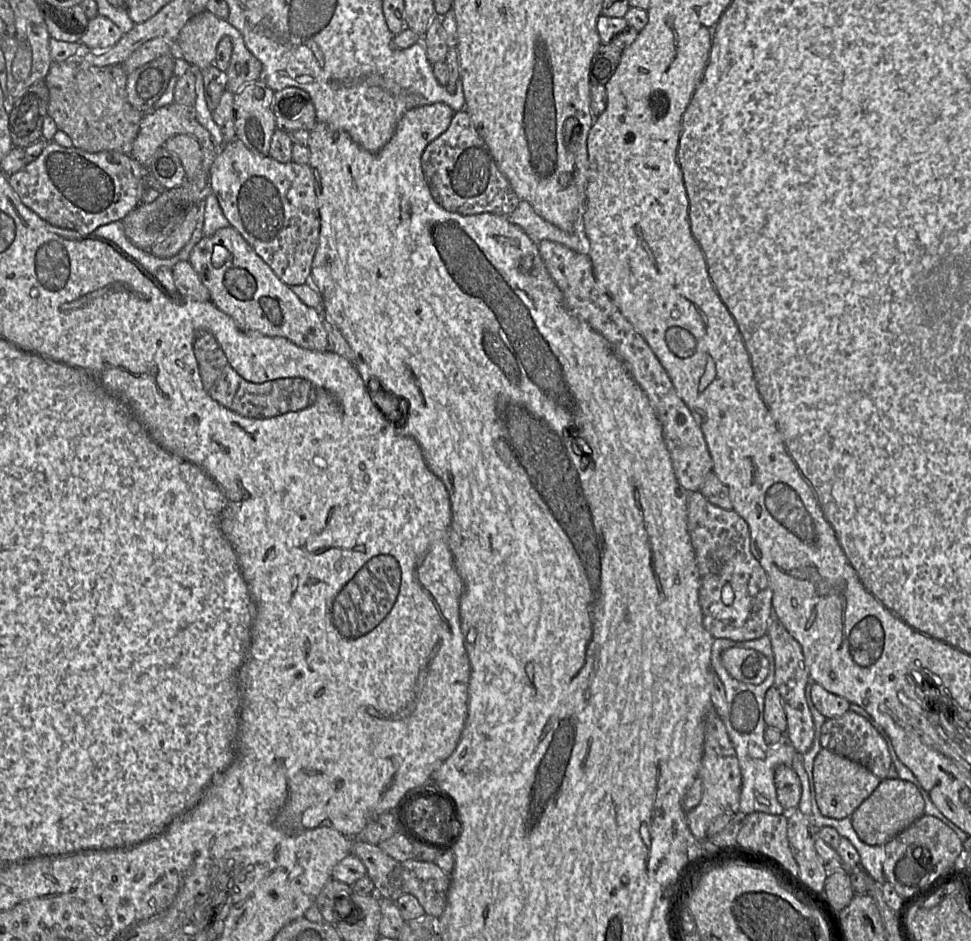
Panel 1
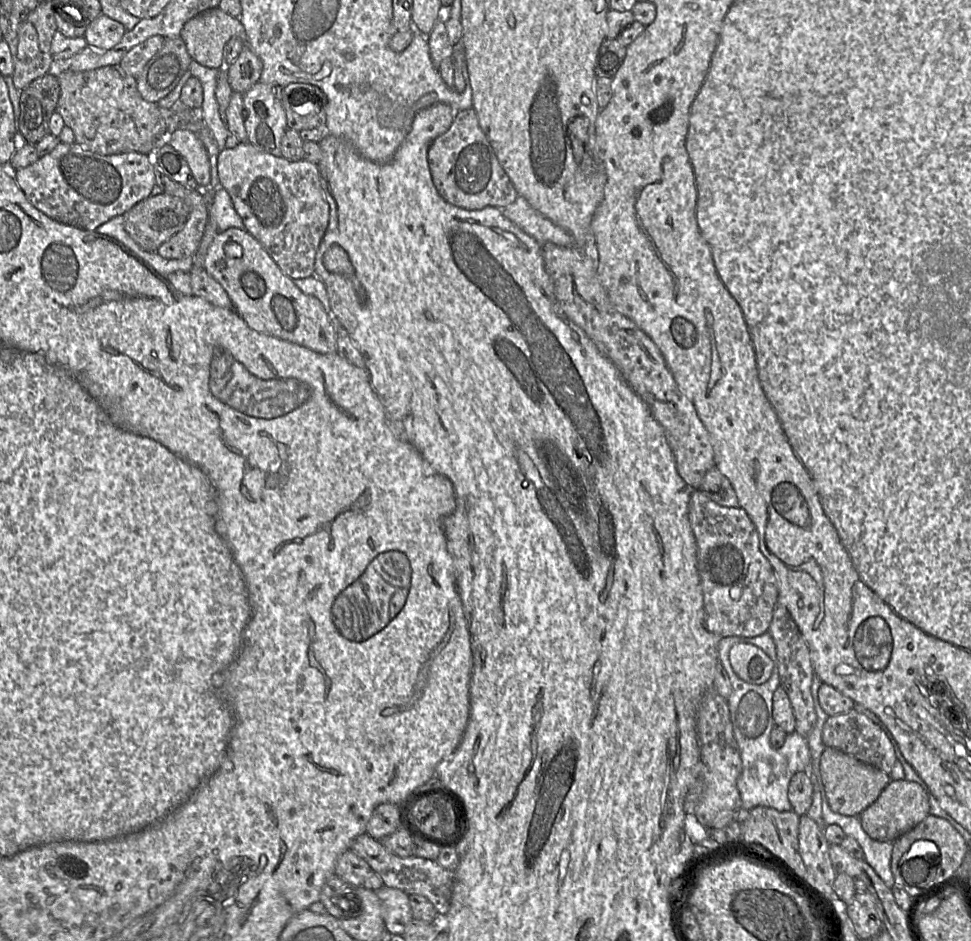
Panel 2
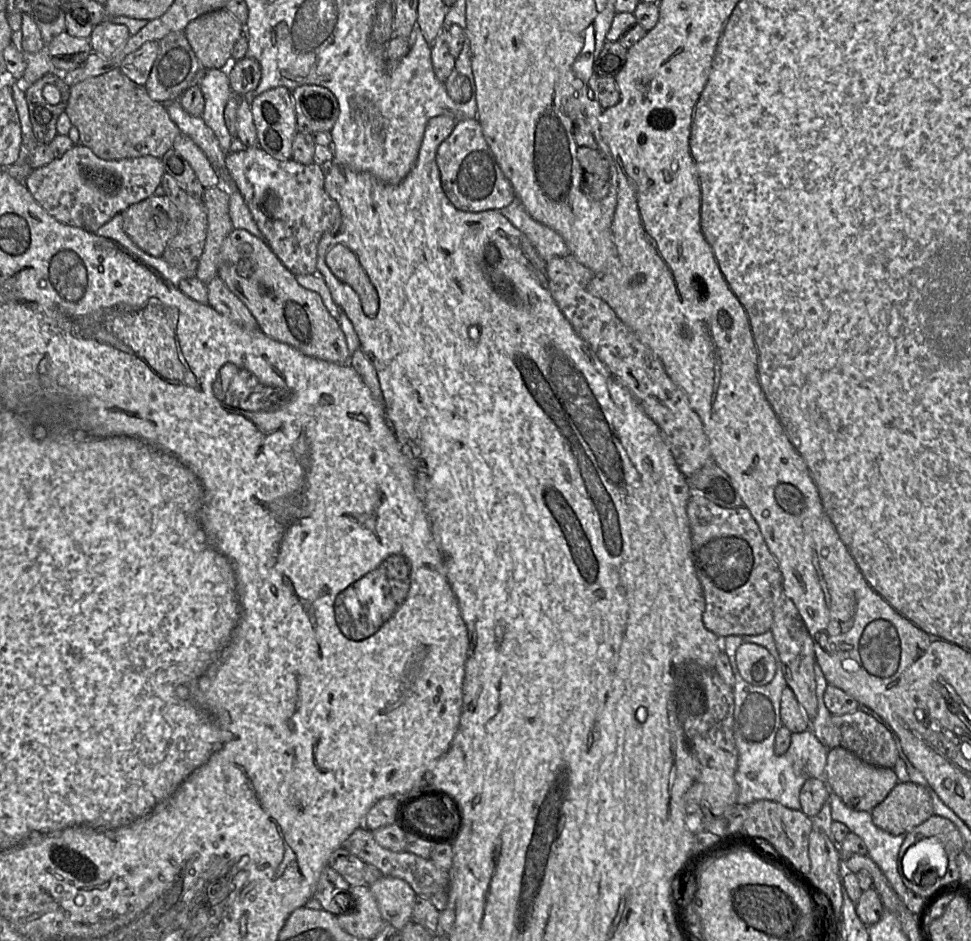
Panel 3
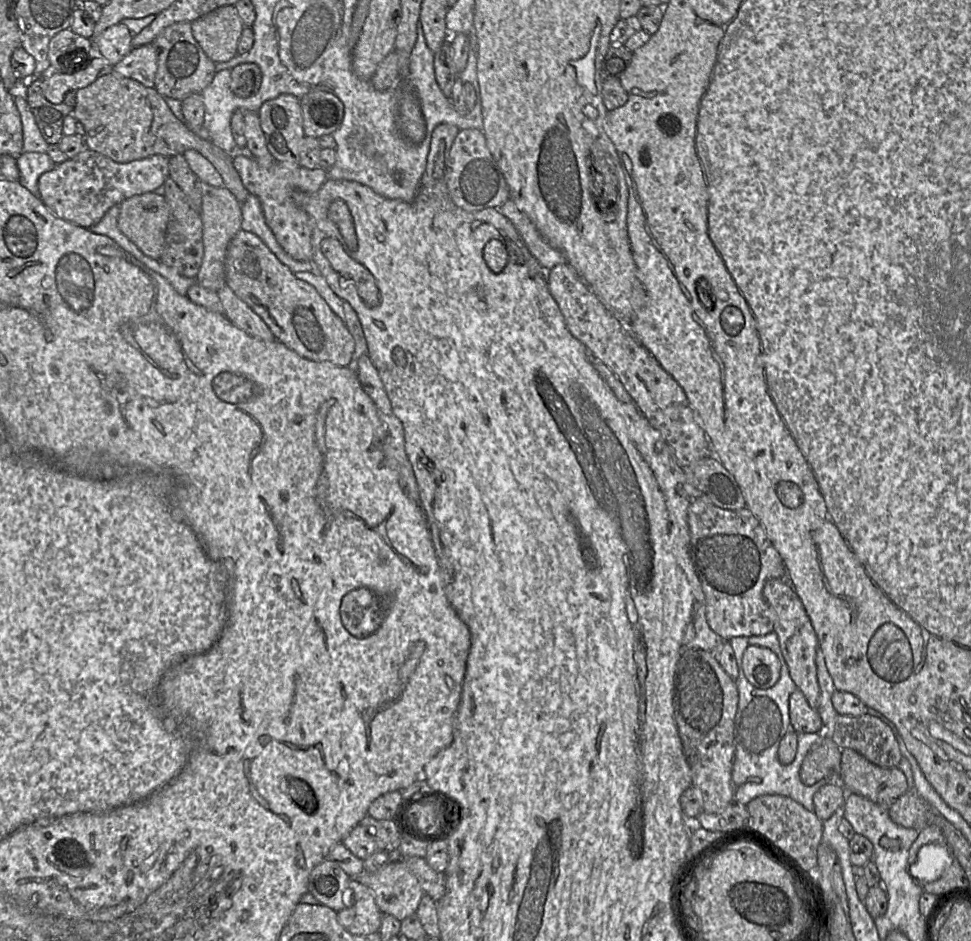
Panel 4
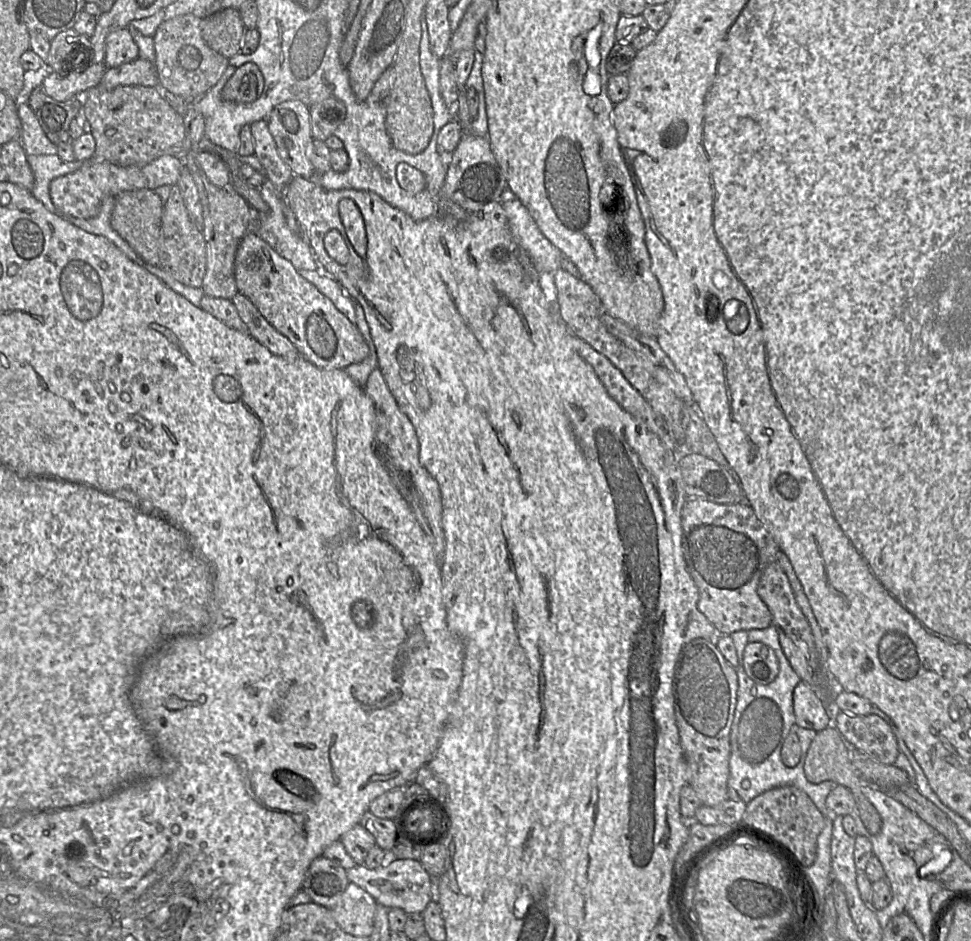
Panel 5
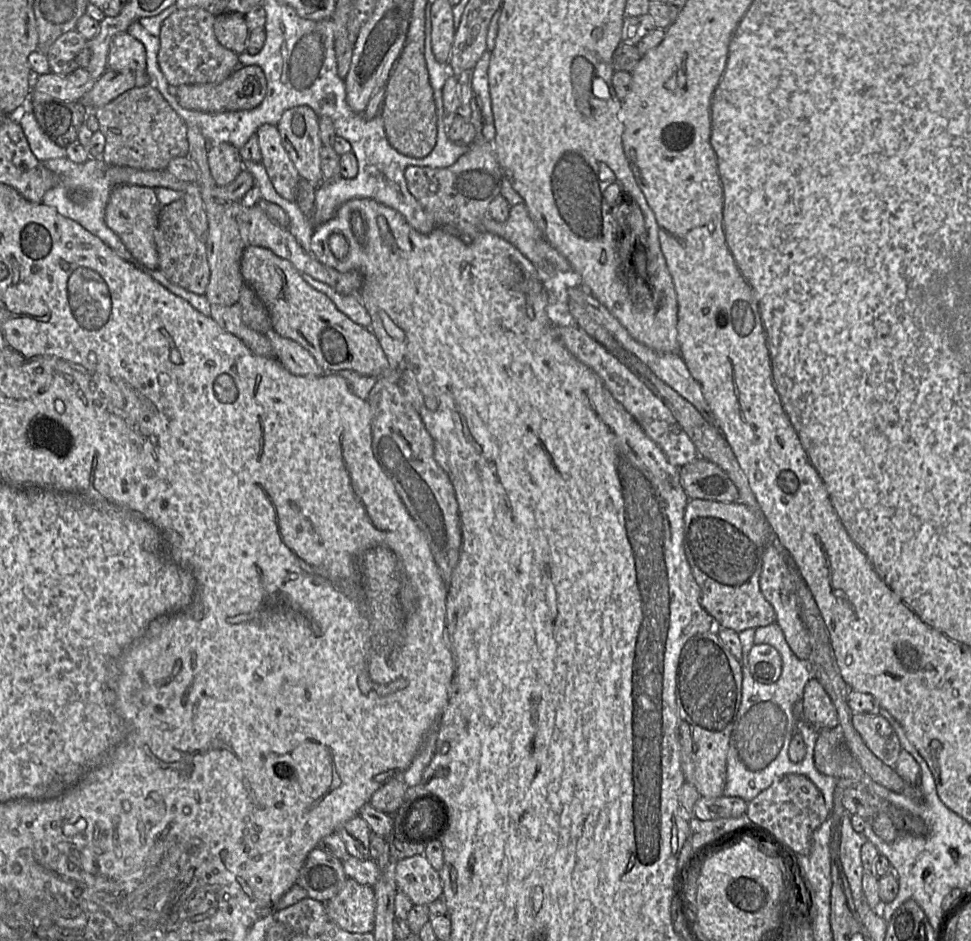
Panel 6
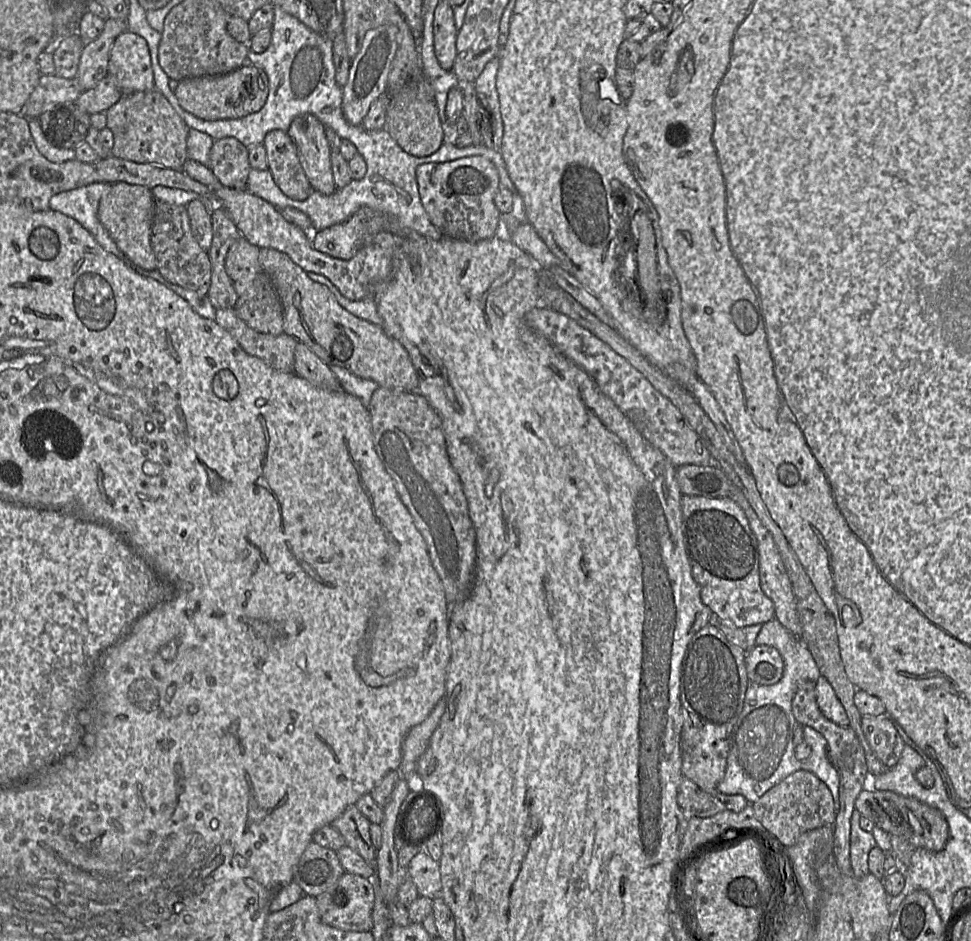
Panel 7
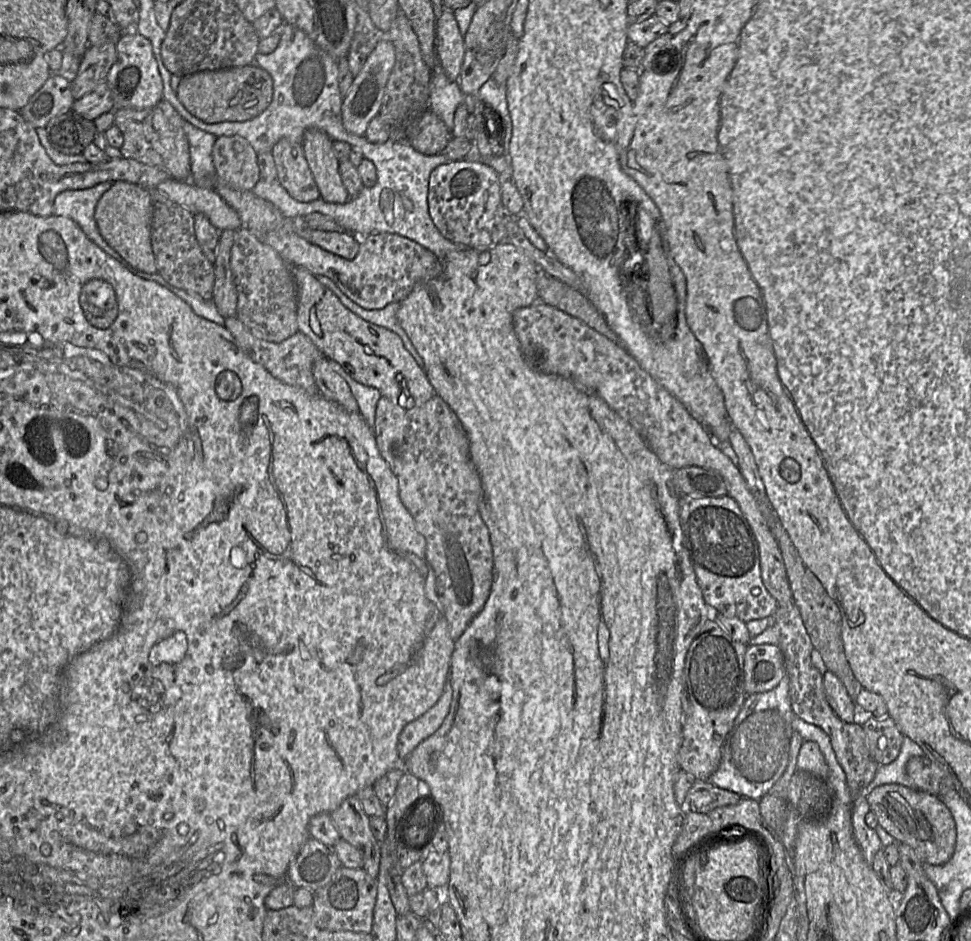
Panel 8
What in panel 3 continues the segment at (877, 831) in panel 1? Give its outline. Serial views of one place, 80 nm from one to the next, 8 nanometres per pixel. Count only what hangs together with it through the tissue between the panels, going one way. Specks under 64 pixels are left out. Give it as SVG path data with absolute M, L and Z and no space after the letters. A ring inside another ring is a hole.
M913 782L898 783L870 813L873 823L891 835L906 835L934 815L927 790Z

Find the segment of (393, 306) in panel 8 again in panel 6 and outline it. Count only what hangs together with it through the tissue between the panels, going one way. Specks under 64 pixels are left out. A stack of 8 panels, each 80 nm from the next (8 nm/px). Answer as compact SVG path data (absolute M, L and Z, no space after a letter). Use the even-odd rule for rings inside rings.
M301 274L303 279L316 290L327 295L336 305L337 309L356 324L370 328L371 317L364 304L357 295L345 295L337 292L327 283L315 279L311 275Z

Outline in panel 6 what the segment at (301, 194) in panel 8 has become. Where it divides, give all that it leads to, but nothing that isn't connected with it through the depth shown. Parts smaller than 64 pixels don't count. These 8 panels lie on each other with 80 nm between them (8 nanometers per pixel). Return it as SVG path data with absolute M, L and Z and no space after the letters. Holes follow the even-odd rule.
M263 124L256 134L268 177L276 192L289 201L295 201L300 176L282 145L276 125Z

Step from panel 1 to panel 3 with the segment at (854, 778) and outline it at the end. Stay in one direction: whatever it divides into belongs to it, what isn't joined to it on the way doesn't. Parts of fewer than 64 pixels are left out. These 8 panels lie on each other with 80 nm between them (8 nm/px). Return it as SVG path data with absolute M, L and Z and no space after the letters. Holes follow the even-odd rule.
M841 747L828 750L825 782L830 792L837 795L847 807L856 811L867 812L871 812L881 803L899 783L894 769L867 764L852 752Z

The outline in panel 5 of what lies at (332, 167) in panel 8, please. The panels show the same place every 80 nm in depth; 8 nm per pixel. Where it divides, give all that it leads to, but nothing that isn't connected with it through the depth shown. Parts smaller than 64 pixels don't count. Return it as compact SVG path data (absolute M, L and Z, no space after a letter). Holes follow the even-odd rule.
M298 100L278 104L267 118L278 154L294 175L315 179L316 170L308 159L313 141L309 107Z

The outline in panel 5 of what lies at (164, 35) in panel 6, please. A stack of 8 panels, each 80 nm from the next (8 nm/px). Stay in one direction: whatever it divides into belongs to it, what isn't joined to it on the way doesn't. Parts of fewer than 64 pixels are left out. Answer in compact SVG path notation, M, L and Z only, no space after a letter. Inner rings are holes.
M185 14L164 20L154 34L159 84L185 101L195 101L212 88L229 66L229 59L212 50L201 35L202 19Z

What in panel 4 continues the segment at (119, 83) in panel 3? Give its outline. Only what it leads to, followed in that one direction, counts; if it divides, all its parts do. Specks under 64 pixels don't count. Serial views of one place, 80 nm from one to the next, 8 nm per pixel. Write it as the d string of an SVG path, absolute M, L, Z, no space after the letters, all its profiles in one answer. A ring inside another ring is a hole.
M111 72L97 78L87 87L75 91L76 103L72 115L83 129L86 149L93 150L114 162L128 163L152 155L172 157L186 150L202 154L221 175L226 187L242 203L250 193L244 187L233 166L233 157L203 139L177 119L165 99L154 88L145 87L131 78Z

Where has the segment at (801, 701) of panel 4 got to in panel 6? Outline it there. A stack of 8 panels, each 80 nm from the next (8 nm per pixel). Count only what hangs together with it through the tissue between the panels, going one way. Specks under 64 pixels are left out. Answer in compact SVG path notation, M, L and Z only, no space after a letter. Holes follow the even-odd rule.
M811 678L804 687L803 720L816 729L837 728L839 718L837 710L822 685Z

